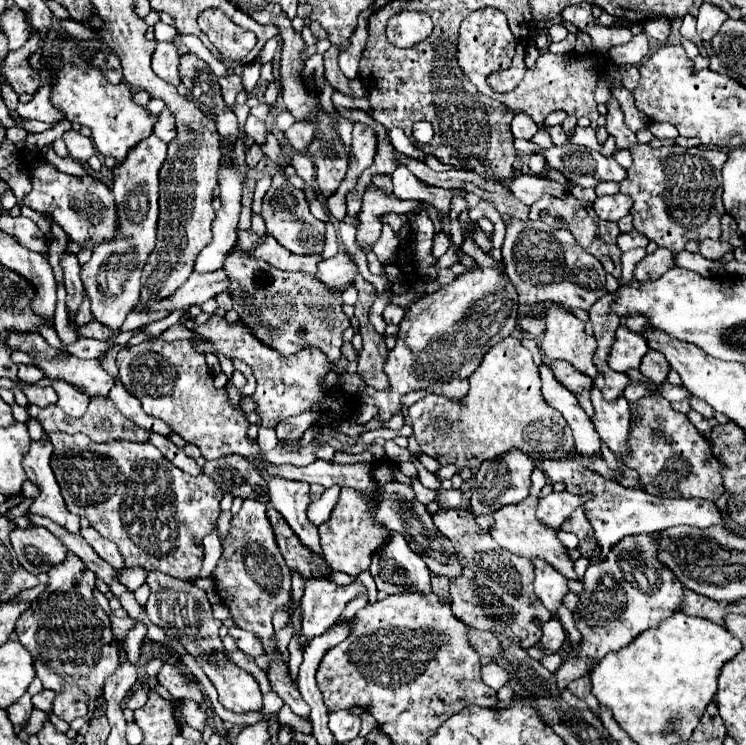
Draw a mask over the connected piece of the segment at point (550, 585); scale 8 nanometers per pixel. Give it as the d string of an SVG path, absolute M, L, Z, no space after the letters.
M534 560L532 564L534 564L534 592L550 612L556 612L556 606L568 592L566 578L542 560Z

